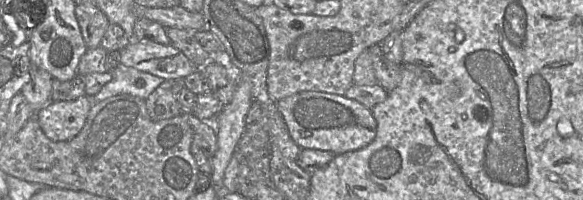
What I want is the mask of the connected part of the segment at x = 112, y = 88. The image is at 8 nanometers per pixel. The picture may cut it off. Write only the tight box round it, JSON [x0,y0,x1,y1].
[92,63,165,102]

